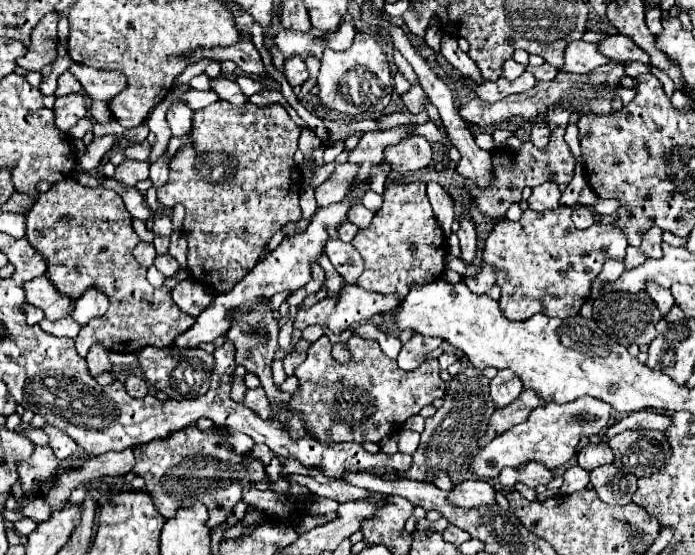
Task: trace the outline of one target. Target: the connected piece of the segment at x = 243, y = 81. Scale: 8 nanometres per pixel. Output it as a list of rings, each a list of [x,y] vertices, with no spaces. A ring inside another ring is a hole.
[[[238,75],[235,77],[235,81],[238,83],[244,95],[247,96],[248,98],[266,89],[262,86],[262,84],[259,81],[251,77]]]

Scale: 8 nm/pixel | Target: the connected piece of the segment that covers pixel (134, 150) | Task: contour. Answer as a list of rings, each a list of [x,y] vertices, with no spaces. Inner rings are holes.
[[[142,140],[142,142],[134,142],[130,146],[124,148],[124,156],[128,160],[136,160],[136,162],[144,162],[148,156],[150,156],[150,144],[148,140]]]

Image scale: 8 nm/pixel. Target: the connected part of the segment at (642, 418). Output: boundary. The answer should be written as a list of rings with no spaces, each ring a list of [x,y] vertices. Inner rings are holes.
[[[644,410],[632,412],[626,418],[622,418],[620,422],[612,424],[606,430],[602,442],[608,442],[612,436],[616,436],[616,434],[620,434],[624,430],[660,430],[660,432],[664,432],[670,426],[670,422],[672,422],[670,416],[658,414],[658,412],[652,412],[652,410],[648,410],[648,412],[644,412]]]

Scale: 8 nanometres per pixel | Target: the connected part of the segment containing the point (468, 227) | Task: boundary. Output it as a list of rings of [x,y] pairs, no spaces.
[[[468,214],[460,216],[460,230],[456,232],[456,236],[460,238],[462,258],[466,262],[472,262],[472,258],[476,256],[476,230],[474,230],[474,222]]]

